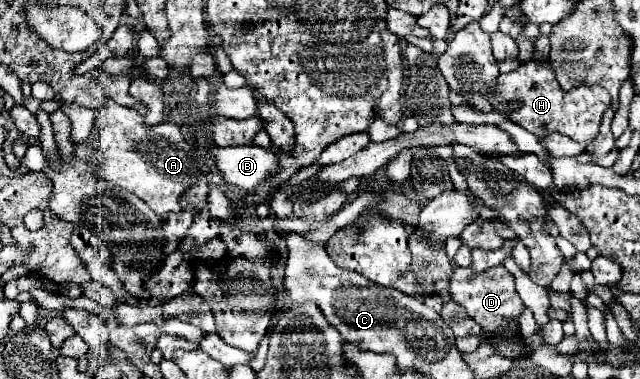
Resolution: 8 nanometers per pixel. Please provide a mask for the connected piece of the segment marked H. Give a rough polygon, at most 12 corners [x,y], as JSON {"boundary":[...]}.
{"boundary":[[534,60],[500,74],[496,98],[536,136],[556,130],[580,144],[596,138],[610,92],[566,92]]}

